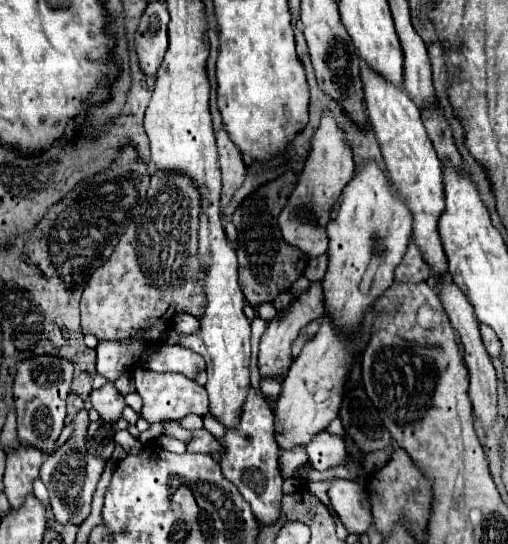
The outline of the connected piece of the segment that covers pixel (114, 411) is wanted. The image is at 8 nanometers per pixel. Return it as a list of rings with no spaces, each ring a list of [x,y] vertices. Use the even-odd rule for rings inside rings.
[[[107,382],[103,388],[93,390],[89,394],[89,400],[93,408],[99,412],[103,424],[113,424],[117,418],[121,418],[121,410],[125,406],[125,398],[119,394],[113,382]]]

